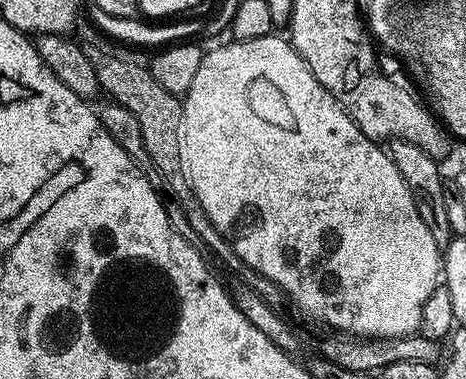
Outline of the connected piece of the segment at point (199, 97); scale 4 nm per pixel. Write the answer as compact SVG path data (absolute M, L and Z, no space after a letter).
M273 33L261 39L228 41L225 47L216 47L209 55L207 52L201 58L198 73L194 73L194 81L190 81L190 89L182 97L184 112L182 113L182 121L180 122L180 160L182 161L180 173L183 182L194 193L197 207L201 207L204 210L206 217L210 217L214 229L232 246L234 253L238 255L241 261L250 269L258 272L262 277L266 277L272 281L274 285L281 287L283 294L287 298L289 295L301 307L305 316L319 316L320 318L329 319L329 322L340 323L341 327L355 328L355 331L361 331L364 334L381 335L383 339L403 339L415 336L419 332L420 322L422 321L422 305L426 305L426 297L430 297L430 293L434 293L434 289L442 279L442 248L434 245L434 237L430 237L430 229L426 229L422 217L418 217L418 209L414 209L414 197L410 193L406 181L402 181L402 173L398 173L398 169L394 169L394 161L391 154L385 148L383 151L380 148L383 146L377 140L366 137L366 133L362 133L362 129L358 129L358 125L341 109L336 98L320 84L314 77L314 73L310 73L306 61L296 52L291 42L287 38L279 39L278 35Z

